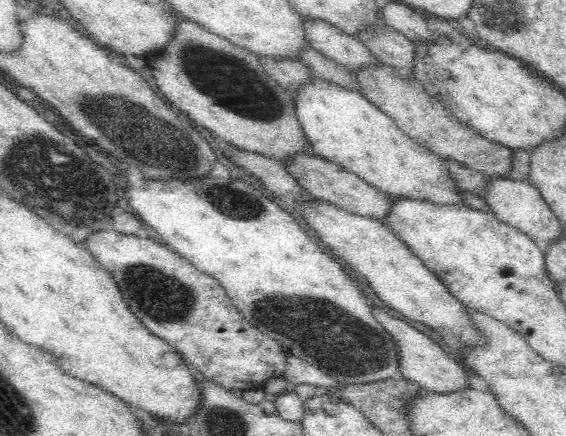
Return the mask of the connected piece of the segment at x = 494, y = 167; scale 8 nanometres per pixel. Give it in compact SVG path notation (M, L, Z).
M362 69L354 72L360 81L361 92L382 112L391 116L398 128L412 140L429 148L444 161L460 165L490 177L493 181L510 179L514 168L515 151L502 144L483 138L473 128L463 124L443 103L430 96L419 82L402 81L392 69Z

